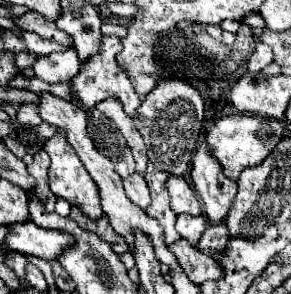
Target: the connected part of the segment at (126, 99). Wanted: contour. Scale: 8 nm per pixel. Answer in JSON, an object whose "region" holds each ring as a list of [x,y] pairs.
{"region":[[[103,36],[103,38],[101,38],[99,52],[97,52],[95,56],[87,58],[87,60],[83,62],[79,74],[71,80],[71,94],[73,94],[77,100],[81,100],[83,110],[91,110],[95,104],[103,102],[105,98],[117,98],[117,100],[121,100],[123,110],[125,110],[129,116],[133,116],[133,114],[137,112],[141,100],[139,100],[139,96],[137,96],[137,92],[135,92],[131,80],[129,80],[129,74],[127,74],[127,72],[119,66],[119,62],[117,62],[117,54],[119,54],[121,48],[123,48],[123,44],[121,44],[119,36]]]}

